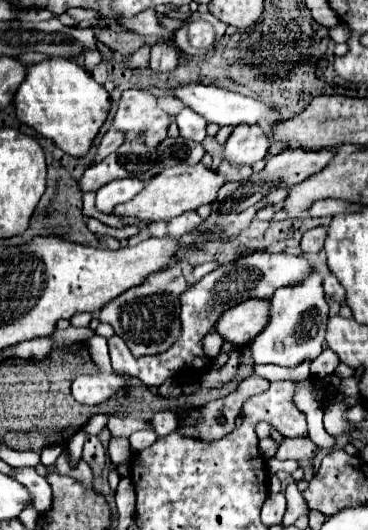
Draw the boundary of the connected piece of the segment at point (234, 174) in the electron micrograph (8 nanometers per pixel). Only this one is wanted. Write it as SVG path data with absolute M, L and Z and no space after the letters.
M223 161L217 171L225 175L227 181L243 181L243 179L249 179L249 175L253 173L249 165L229 165L227 161Z

